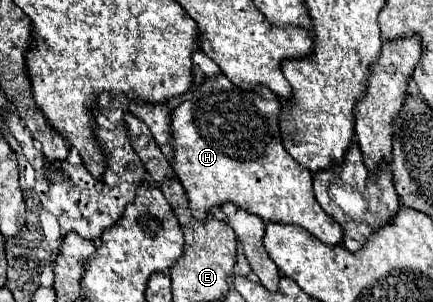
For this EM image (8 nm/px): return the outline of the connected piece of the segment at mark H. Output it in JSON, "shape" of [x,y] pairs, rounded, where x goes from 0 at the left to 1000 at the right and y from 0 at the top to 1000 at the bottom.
{"shape":[[[513,242],[494,262],[476,262],[448,308],[411,348],[397,374],[397,480],[402,480],[402,566],[416,606],[430,626],[439,659],[439,699],[448,725],[476,732],[494,685],[513,685],[517,672],[540,672],[564,699],[596,712],[614,738],[656,738],[688,745],[721,772],[753,811],[790,805],[790,752],[744,699],[721,632],[721,573],[688,546],[651,480],[647,454],[647,328],[614,288],[591,295],[587,308],[559,301],[536,281]]]}

